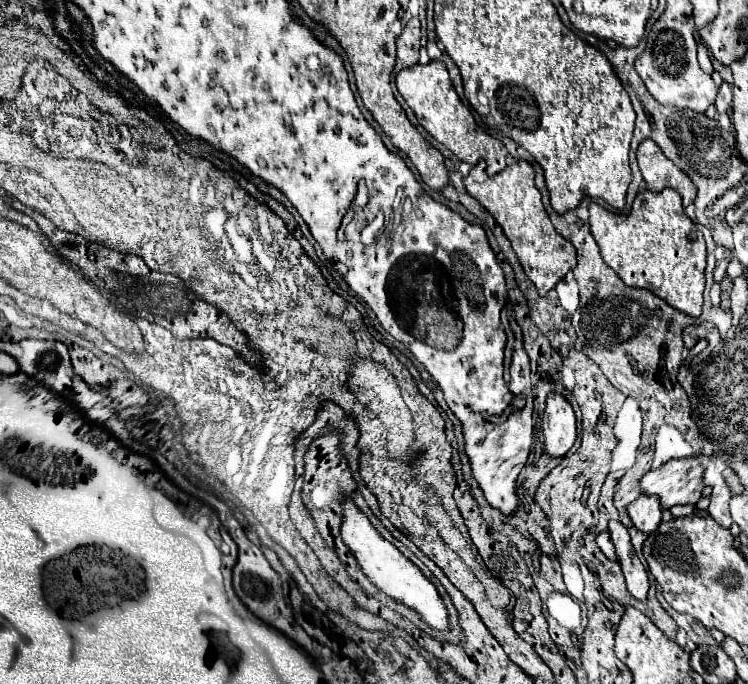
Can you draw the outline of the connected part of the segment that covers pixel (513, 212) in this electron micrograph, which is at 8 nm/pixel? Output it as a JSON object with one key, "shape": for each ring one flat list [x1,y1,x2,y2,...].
{"shape":[[516,159,512,165,508,165,504,171,496,173,494,177,486,175,486,163,478,161,464,177,464,187,498,221,504,235,510,239,512,249,526,277,536,285,542,297,552,287,556,287,556,283,562,281,564,275,576,265,576,249,550,223,542,207,540,191,534,185,534,169,528,161]]}

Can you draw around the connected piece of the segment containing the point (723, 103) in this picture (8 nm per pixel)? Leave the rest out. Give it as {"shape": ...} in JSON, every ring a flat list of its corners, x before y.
{"shape":[[722,83,718,97,716,97,716,109,718,113,728,113,730,105,732,105,732,87,728,83]]}

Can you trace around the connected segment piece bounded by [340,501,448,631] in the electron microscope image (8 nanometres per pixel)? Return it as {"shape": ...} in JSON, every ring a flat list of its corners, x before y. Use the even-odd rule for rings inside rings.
{"shape":[[344,501,344,519,342,519,342,539,344,543,350,547,350,551,354,553,354,557,358,559,360,567,364,569,364,573,384,591,388,593,392,599,402,601,404,605,412,607,414,611,418,611,418,615,432,625,434,629,448,629,446,625,446,607,438,595,438,591,434,589,434,585,420,573,420,569,410,563,392,543,388,543,386,539,380,537,380,533,368,523,366,515,352,503,352,501]]}

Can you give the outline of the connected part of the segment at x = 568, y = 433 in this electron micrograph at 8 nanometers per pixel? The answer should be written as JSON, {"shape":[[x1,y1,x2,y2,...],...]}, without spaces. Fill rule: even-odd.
{"shape":[[550,393,542,415,544,449,552,457,564,457,576,441,576,415,560,393]]}

